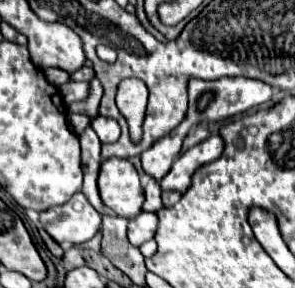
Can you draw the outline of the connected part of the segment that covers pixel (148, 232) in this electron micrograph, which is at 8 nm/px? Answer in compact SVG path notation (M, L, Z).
M141 213L135 219L129 221L129 229L127 229L127 237L131 245L141 245L149 239L153 239L157 229L157 215L155 213Z

